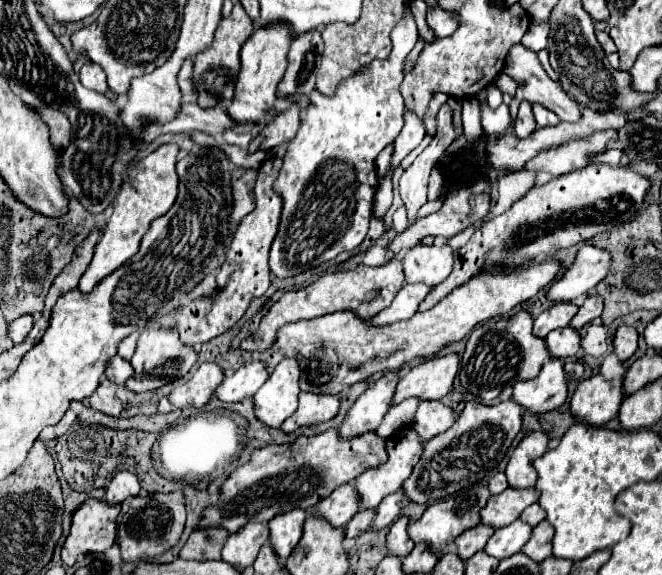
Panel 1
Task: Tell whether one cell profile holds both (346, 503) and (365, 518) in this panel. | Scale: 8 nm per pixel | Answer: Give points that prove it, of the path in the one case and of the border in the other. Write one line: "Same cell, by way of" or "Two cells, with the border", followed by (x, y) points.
Two cells, with the border (343, 529), (345, 528), (345, 525), (351, 520), (351, 517), (355, 516), (357, 511), (362, 510)

